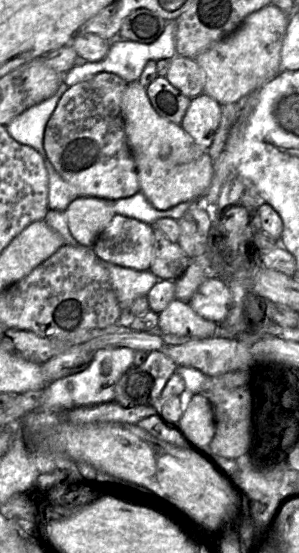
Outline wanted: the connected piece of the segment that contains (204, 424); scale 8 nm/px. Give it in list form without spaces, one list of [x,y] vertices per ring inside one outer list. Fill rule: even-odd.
[[[199,393],[185,398],[185,410],[176,425],[194,448],[205,451],[215,433],[214,412],[208,399]]]

